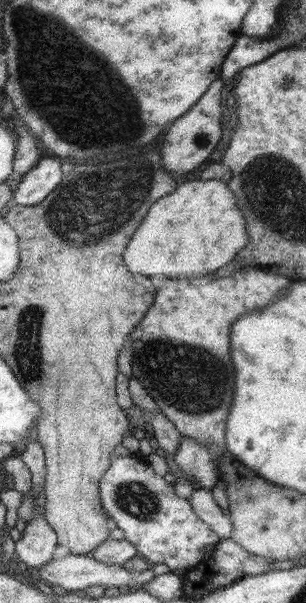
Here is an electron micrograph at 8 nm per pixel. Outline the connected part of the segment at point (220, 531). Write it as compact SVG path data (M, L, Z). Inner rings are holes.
M193 493L190 497L190 506L193 507L194 514L206 522L206 525L214 530L214 533L217 533L223 539L231 537L234 531L234 523L230 517L224 515L212 493Z

